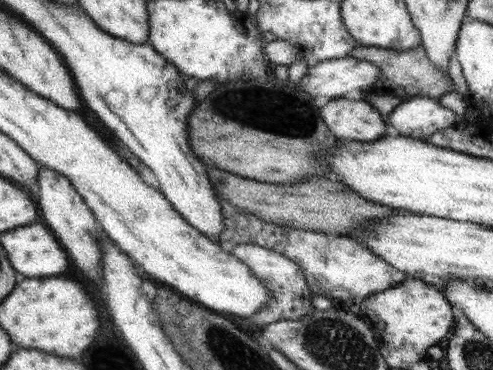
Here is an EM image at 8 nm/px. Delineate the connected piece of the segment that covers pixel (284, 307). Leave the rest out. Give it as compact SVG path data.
M246 243L233 245L231 248L231 253L237 255L243 263L246 263L246 266L249 266L250 270L253 270L253 273L259 279L262 279L262 282L265 282L265 285L269 287L273 295L269 300L269 304L263 306L254 316L250 316L248 320L252 318L252 322L256 326L263 327L281 320L297 321L300 317L313 312L315 308L310 303L311 298L314 296L313 291L309 286L309 281L305 278L305 273L293 259L286 258L279 251Z

